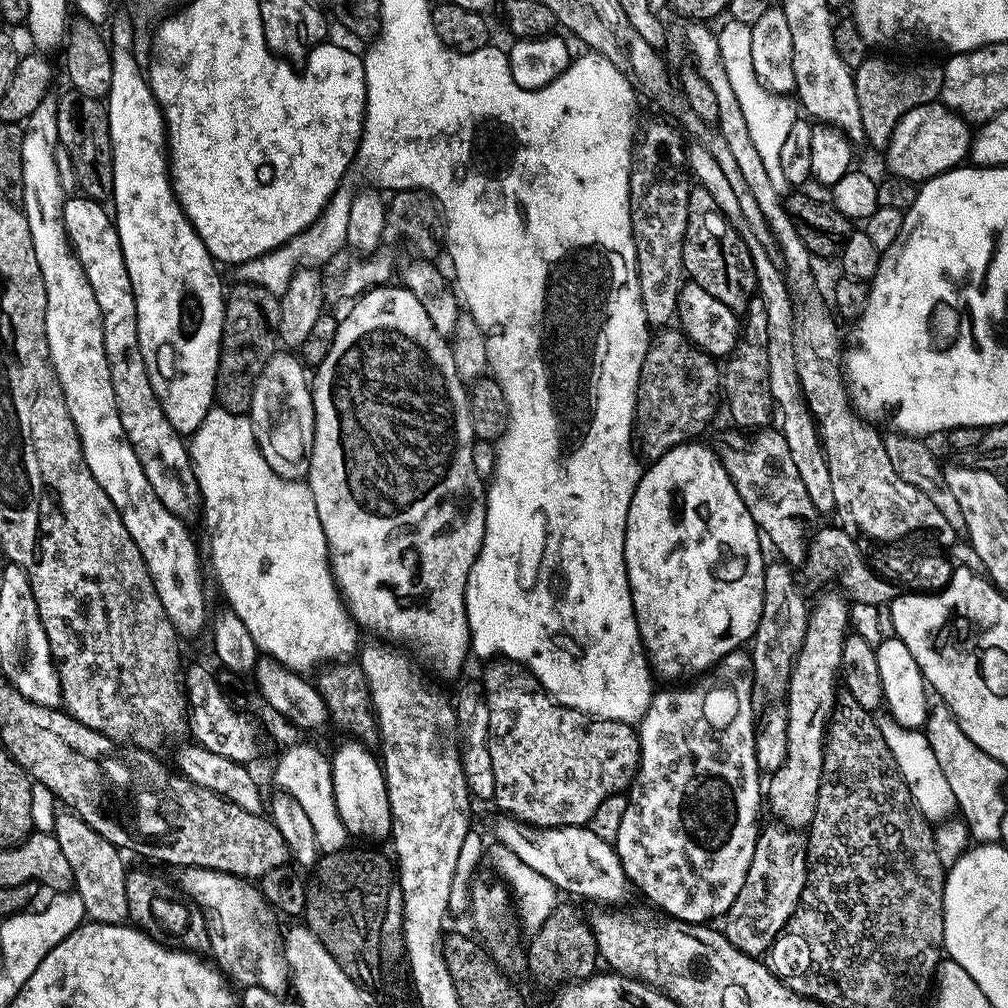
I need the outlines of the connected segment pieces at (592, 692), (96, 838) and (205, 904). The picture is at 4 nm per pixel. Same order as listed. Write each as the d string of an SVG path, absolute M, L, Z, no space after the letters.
M564 404L552 406L552 420L548 420L548 428L505 428L500 433L500 439L495 441L496 466L486 488L488 513L484 541L476 555L464 591L470 648L475 655L477 652L480 656L492 658L499 654L515 663L525 665L535 676L536 681L544 687L545 692L558 704L585 712L587 716L597 720L617 720L623 724L635 725L648 712L654 695L654 676L640 642L640 632L637 630L632 605L632 591L628 585L628 571L624 561L628 511L634 498L634 490L642 475L642 464L636 461L636 456L632 453L634 425L629 420L566 420L566 416L570 416L570 412L564 412Z
M64 810L57 818L54 835L58 838L58 846L62 846L62 854L66 854L66 862L70 862L74 891L82 898L87 919L98 924L119 924L127 921L128 872L126 867L124 868L124 860L120 857L119 850L115 848L117 845L109 837L95 832L88 825L87 819L68 810Z
M193 868L184 875L188 876L180 880L183 895L203 915L210 934L211 955L216 956L215 967L229 977L232 975L244 988L258 987L277 994L287 993L290 988L288 957L283 947L276 948L276 940L260 913L262 897L259 891L239 876L209 868Z

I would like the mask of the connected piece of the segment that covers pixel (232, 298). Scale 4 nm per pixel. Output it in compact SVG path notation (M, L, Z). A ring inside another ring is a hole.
M243 282L235 285L233 292L227 293L224 301L224 333L220 339L220 361L216 371L215 403L227 412L247 413L252 407L254 390L262 370L266 370L266 362L278 351L278 325L280 323L280 301L264 288Z

